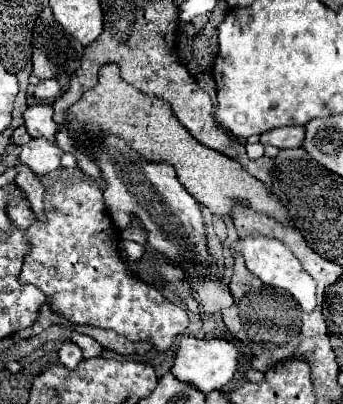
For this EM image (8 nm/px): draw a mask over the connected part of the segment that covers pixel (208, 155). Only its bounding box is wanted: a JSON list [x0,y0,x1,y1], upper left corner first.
[66,63,290,225]

